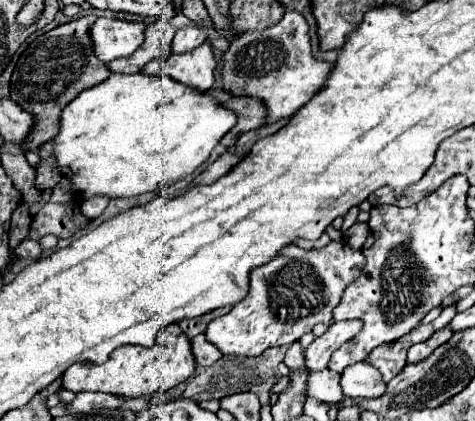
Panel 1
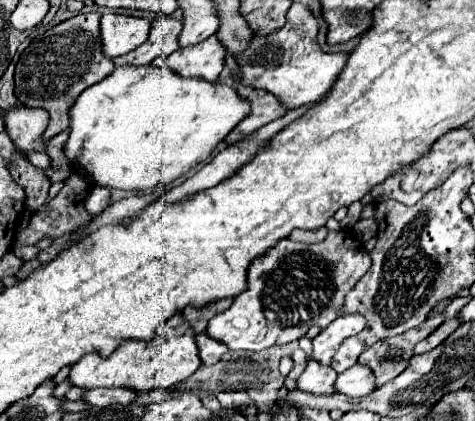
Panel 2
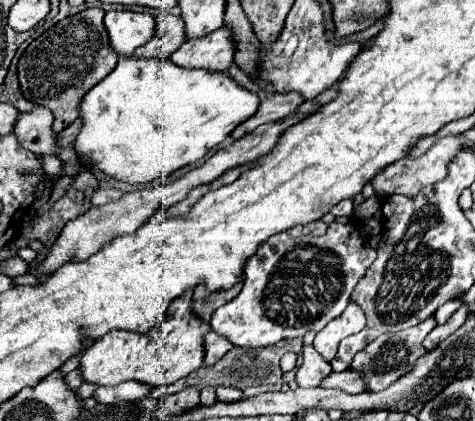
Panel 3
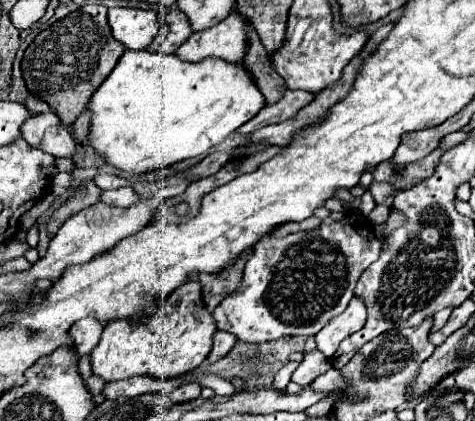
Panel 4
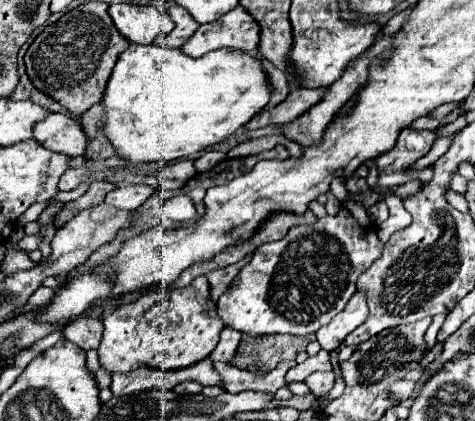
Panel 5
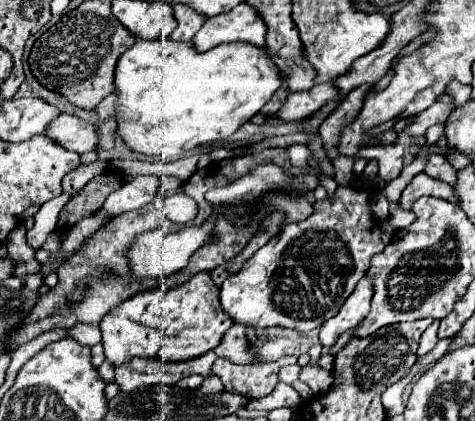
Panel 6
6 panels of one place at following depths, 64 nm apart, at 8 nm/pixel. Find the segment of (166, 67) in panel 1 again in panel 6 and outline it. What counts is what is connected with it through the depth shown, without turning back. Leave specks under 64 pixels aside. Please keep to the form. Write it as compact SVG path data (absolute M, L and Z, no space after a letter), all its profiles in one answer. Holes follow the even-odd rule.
M246 2L238 4L230 12L206 20L204 26L192 38L196 52L212 50L226 42L246 42L252 46L264 46L266 26L260 20L258 12Z

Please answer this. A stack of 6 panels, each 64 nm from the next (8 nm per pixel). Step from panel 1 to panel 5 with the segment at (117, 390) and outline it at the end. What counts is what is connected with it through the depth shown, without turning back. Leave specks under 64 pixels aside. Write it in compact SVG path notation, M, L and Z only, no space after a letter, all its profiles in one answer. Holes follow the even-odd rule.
M204 276L184 288L174 288L162 300L158 300L158 294L148 294L132 304L122 304L104 316L102 322L104 336L98 346L98 360L110 374L126 374L142 366L158 368L160 372L188 368L216 348L216 336L224 328L224 322L216 316L216 304L208 298L208 282Z

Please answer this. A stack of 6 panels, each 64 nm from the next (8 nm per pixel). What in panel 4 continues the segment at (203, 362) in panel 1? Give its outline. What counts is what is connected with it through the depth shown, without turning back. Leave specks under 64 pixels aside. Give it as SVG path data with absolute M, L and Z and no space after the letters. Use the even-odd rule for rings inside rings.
M216 332L212 336L212 350L206 358L206 362L216 362L220 360L220 356L226 356L226 352L232 350L232 346L236 344L236 340L232 340L232 336L228 336L228 332Z

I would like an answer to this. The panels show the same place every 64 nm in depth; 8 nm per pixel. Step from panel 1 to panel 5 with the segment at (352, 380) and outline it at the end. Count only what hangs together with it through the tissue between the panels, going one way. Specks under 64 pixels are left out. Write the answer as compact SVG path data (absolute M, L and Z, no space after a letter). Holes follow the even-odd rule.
M330 370L330 372L314 372L312 376L308 376L306 386L310 388L310 392L312 392L316 398L322 398L322 396L326 396L326 394L332 390L334 380L336 380L334 370Z

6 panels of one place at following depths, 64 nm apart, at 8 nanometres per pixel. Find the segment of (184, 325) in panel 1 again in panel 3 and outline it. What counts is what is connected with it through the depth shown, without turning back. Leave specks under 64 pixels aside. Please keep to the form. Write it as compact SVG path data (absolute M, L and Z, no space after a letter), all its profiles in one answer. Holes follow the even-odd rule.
M238 282L236 286L232 286L232 290L220 290L220 292L208 292L204 286L198 286L194 290L194 300L192 300L192 312L204 320L210 322L210 316L214 314L216 308L220 308L222 304L234 300L234 296L238 294L238 290L242 288L242 282Z

